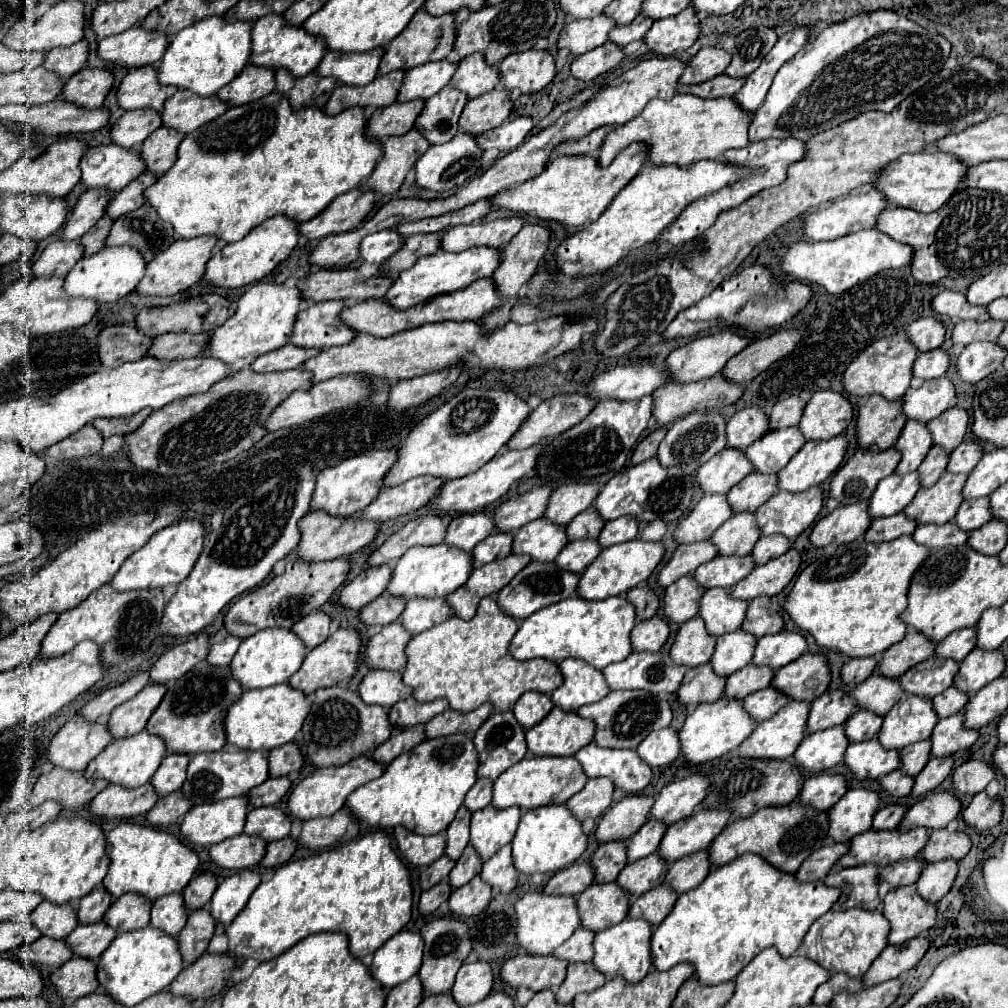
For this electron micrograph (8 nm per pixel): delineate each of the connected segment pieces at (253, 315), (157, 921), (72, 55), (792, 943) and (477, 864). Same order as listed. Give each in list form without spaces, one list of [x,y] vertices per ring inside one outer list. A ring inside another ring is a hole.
[[[254,284],[244,296],[238,300],[238,310],[234,312],[228,322],[220,324],[208,338],[208,346],[202,350],[200,356],[204,358],[218,358],[232,372],[250,366],[258,356],[272,352],[284,344],[288,344],[294,318],[300,310],[302,296],[298,288],[290,288],[284,284]]]
[[[166,894],[158,898],[152,906],[152,922],[156,928],[166,930],[166,934],[178,936],[180,930],[186,926],[190,910],[184,904],[182,894]]]
[[[80,40],[74,46],[50,50],[42,66],[46,70],[56,70],[64,80],[68,80],[68,78],[72,78],[72,74],[76,74],[80,68],[86,66],[88,52],[90,52],[88,42]]]
[[[742,854],[730,864],[712,868],[700,886],[680,894],[674,910],[654,930],[652,936],[654,968],[670,970],[680,962],[690,962],[694,964],[700,982],[720,984],[734,980],[738,972],[764,948],[774,946],[780,950],[780,954],[792,956],[800,948],[810,926],[834,906],[840,894],[842,894],[840,888],[830,888],[824,882],[798,882],[794,874],[774,868],[758,854]]]
[[[468,846],[466,850],[464,850],[464,854],[460,856],[460,860],[456,862],[456,866],[454,866],[454,870],[450,872],[450,884],[454,886],[454,888],[460,888],[460,886],[464,886],[466,882],[470,882],[480,870],[482,870],[482,858],[478,856],[478,852],[476,850],[472,850],[474,846]]]

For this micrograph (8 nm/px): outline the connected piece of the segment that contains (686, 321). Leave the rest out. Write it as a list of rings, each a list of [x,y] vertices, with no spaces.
[[[754,264],[754,266],[744,268],[740,274],[728,276],[710,296],[702,298],[698,304],[690,306],[688,310],[682,310],[674,318],[674,322],[668,326],[664,336],[666,338],[694,336],[712,326],[720,326],[722,320],[728,324],[746,326],[750,332],[764,332],[790,320],[798,310],[806,306],[810,296],[812,296],[810,286],[800,284],[800,282],[780,282],[772,276],[768,268]]]

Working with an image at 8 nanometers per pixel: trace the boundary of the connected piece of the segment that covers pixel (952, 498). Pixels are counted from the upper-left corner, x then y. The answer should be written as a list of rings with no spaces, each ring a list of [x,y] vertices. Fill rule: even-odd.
[[[946,472],[940,482],[936,482],[932,488],[922,488],[920,494],[912,500],[912,506],[908,506],[908,516],[916,520],[918,524],[946,524],[952,522],[962,498],[962,488],[966,484],[968,474],[950,474]]]

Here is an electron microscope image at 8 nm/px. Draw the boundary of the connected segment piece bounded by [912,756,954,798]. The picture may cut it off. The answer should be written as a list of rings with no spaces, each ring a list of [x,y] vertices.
[[[954,756],[948,758],[930,758],[928,766],[916,776],[916,784],[912,788],[912,796],[924,796],[932,792],[954,768]]]

